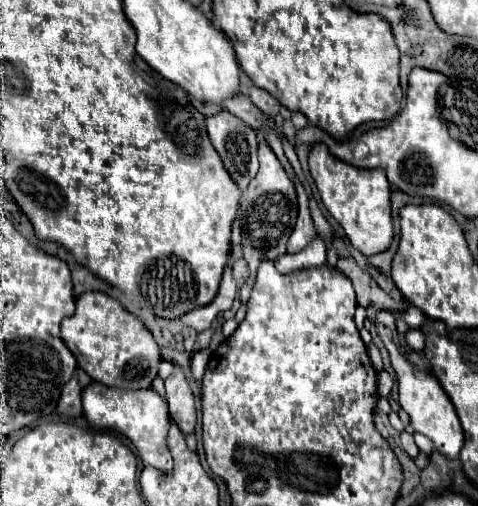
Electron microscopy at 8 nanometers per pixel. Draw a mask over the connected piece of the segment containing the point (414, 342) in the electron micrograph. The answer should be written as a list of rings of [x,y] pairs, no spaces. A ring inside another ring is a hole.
[[[409,329],[409,331],[405,333],[405,341],[407,341],[407,345],[409,345],[411,349],[415,349],[415,351],[421,351],[423,345],[425,345],[425,337],[423,337],[423,333],[421,333],[419,329]]]

